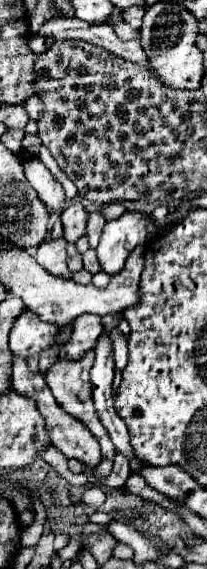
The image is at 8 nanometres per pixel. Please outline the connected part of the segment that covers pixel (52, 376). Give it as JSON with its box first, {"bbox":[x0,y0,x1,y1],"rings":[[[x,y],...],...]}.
{"bbox":[45,352,115,458],"rings":[[[87,352],[81,360],[75,360],[75,362],[73,360],[59,360],[55,366],[49,368],[45,378],[47,378],[47,384],[49,384],[57,404],[67,414],[77,418],[79,422],[83,422],[91,430],[91,434],[101,442],[101,450],[103,450],[105,458],[113,458],[115,456],[113,442],[109,440],[109,434],[105,432],[103,424],[97,420],[97,410],[93,408],[93,390],[91,390],[91,384],[89,384],[89,370],[93,368],[93,358],[95,358],[95,352]]]}

